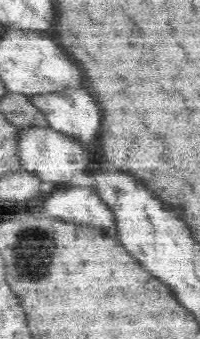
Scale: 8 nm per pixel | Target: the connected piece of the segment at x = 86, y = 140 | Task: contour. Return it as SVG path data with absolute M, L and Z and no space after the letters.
M85 90L31 97L42 108L50 127L79 138L87 147L101 130L101 110Z

